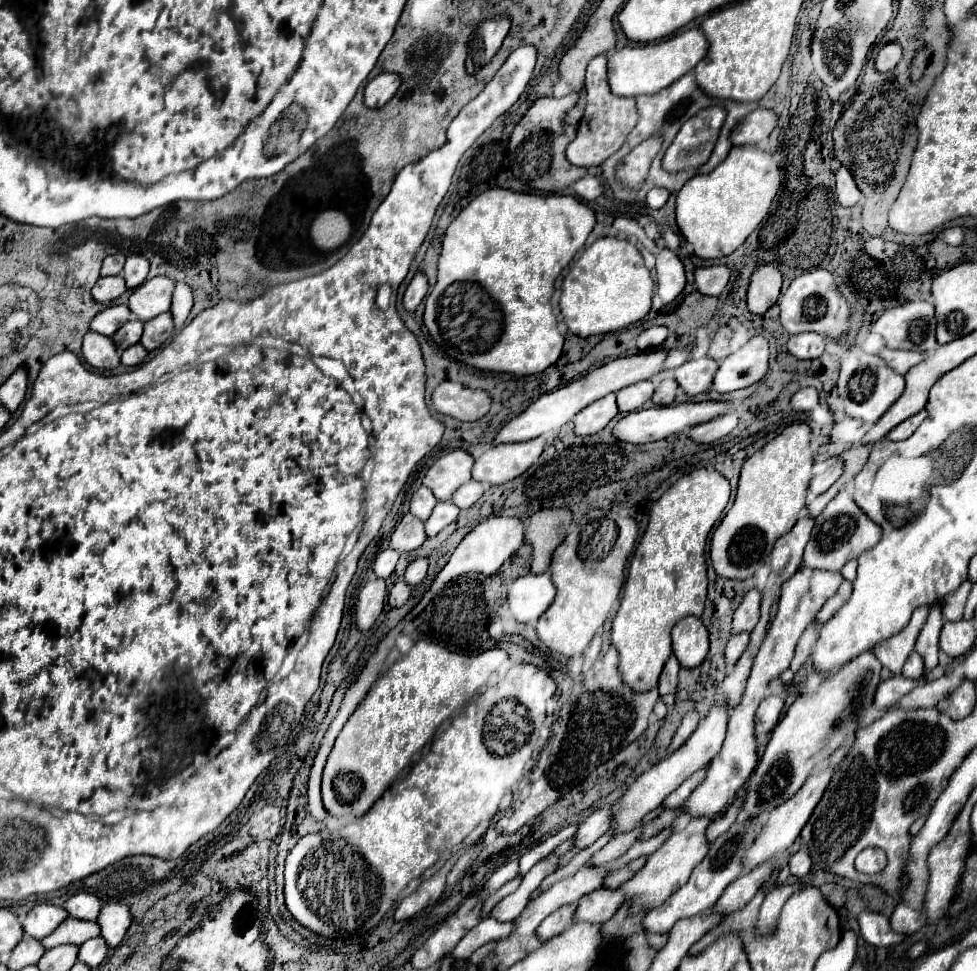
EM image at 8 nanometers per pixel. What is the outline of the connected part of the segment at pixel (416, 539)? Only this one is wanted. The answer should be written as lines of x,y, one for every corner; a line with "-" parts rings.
406,513
390,537
390,547
396,549
398,553
414,551
424,543
424,539
426,539
424,523
416,519
412,513

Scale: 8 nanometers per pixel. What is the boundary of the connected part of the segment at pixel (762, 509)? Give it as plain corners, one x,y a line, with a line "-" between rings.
794,423
754,453
742,467
734,505
726,511
710,543
710,561
726,579
748,579
764,563
778,537
786,535
806,505
806,491
812,479
814,455
810,449
810,427

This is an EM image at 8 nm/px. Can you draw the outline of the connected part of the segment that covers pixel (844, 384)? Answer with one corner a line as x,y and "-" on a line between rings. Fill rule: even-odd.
846,345
844,357
840,359
840,377
838,377
838,393
844,401
844,411
850,417
862,419
864,423
876,423
902,395
904,377
892,371
884,359
878,355
864,353
858,345

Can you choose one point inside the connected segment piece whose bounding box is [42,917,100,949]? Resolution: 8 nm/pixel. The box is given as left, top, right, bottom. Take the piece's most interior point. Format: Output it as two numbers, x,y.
77,931

